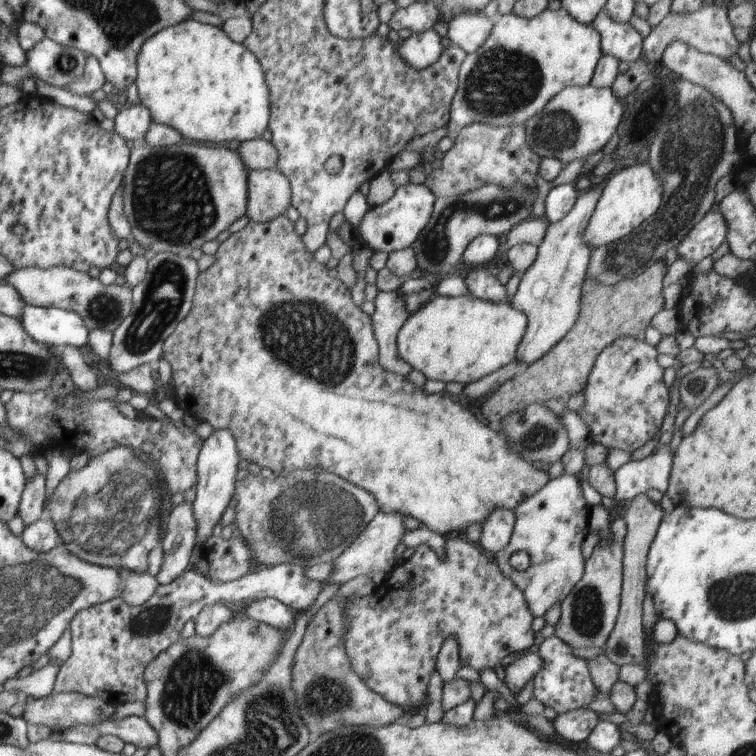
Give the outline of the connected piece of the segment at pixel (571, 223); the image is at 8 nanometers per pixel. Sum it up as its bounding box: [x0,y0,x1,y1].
[510,173,610,367]

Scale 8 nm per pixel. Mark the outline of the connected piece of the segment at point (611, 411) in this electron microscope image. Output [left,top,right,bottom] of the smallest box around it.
[576,337,670,454]

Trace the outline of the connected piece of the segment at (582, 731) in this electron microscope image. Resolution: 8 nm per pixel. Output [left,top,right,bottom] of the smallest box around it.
[552,708,600,742]

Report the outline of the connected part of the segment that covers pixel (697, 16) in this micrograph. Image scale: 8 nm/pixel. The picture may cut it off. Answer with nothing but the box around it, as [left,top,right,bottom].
[641,3,740,63]

